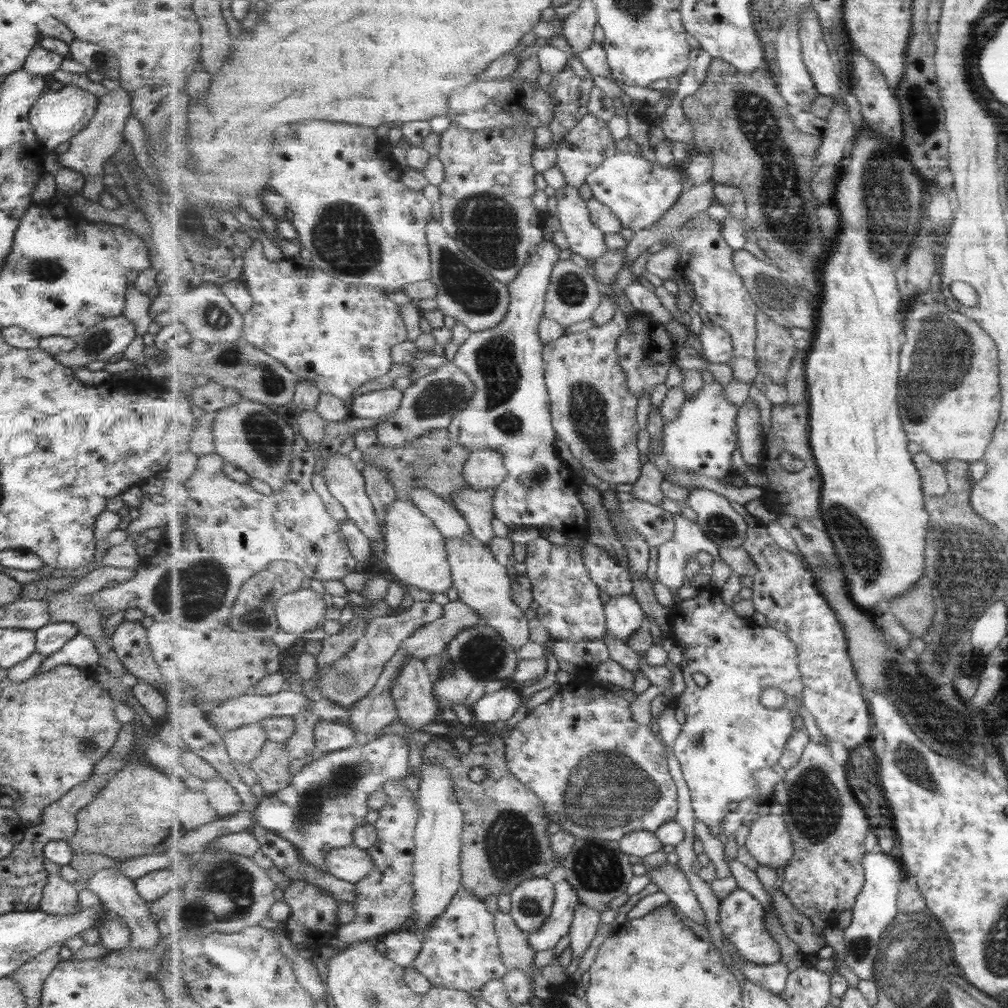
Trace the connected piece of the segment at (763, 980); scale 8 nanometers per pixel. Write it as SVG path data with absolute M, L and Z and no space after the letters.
M741 956L737 962L742 964L745 978L764 986L769 992L778 995L786 989L791 972L782 961L761 964L747 961Z

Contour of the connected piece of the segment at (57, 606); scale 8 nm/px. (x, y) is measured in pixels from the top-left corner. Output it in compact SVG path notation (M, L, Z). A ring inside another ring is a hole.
M65 590L52 591L42 599L47 603L48 622L62 622L76 626L77 632L87 636L94 644L98 656L106 657L111 649L103 637L101 620L90 595L73 595ZM47 598L51 598L47 601Z

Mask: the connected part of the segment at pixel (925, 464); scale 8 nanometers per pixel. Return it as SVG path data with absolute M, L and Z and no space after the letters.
M925 451L912 455L917 469L921 471L924 493L930 497L943 497L950 489L946 466L935 462Z

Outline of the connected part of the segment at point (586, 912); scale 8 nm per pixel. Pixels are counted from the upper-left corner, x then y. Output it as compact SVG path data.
M581 903L576 908L572 927L569 934L569 946L571 948L571 956L575 958L583 958L587 948L591 946L597 927L601 922L601 911L589 908L585 903Z

